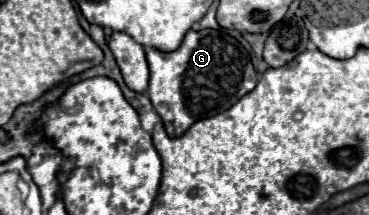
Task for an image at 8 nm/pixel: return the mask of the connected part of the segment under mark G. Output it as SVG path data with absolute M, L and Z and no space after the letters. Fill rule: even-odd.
M191 29L179 49L165 53L145 47L145 53L151 71L147 95L169 137L183 135L195 121L229 109L257 85L257 71L253 69L249 53L223 29Z

